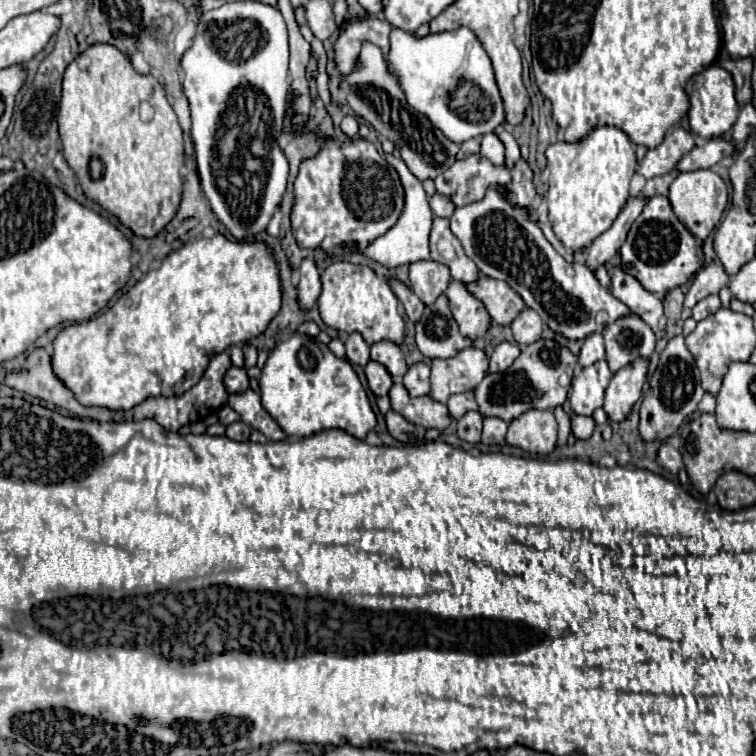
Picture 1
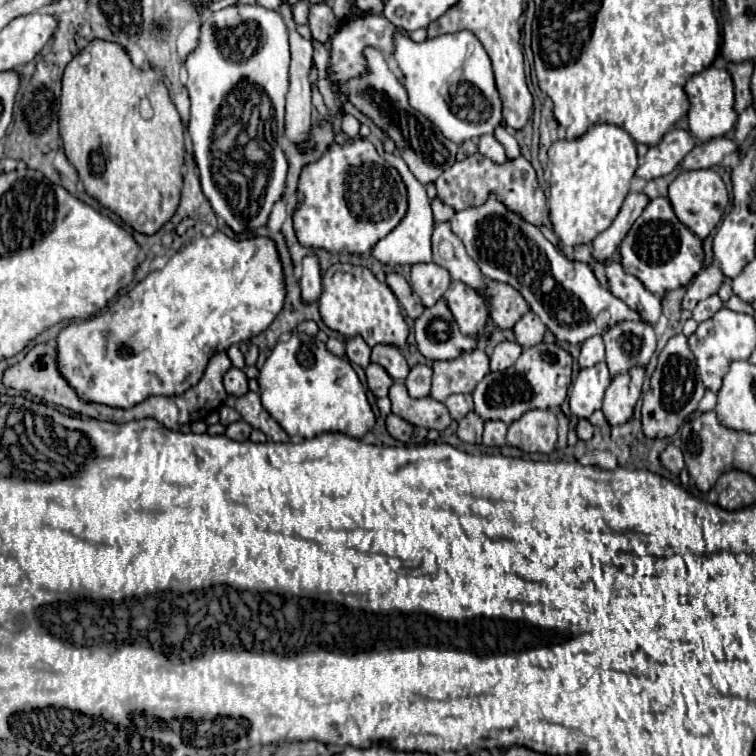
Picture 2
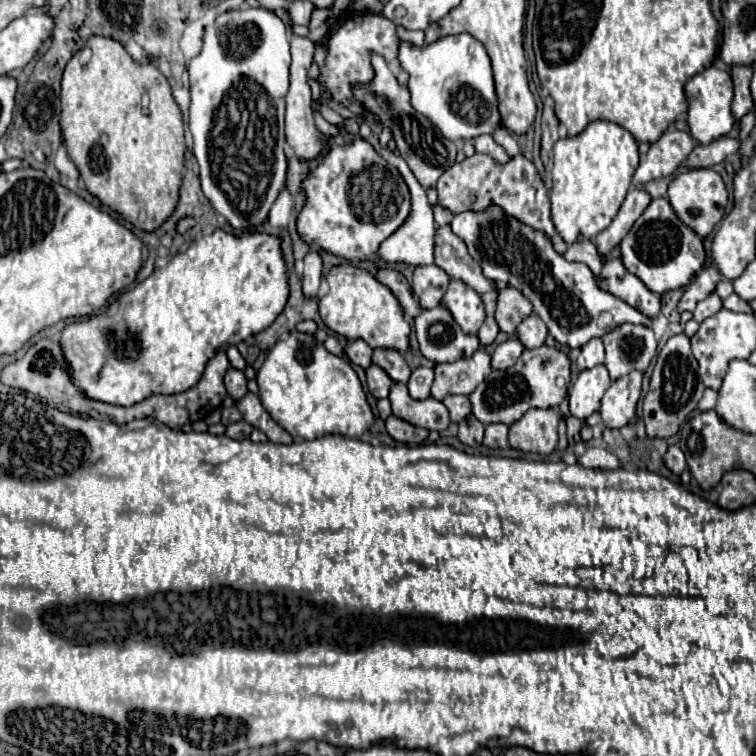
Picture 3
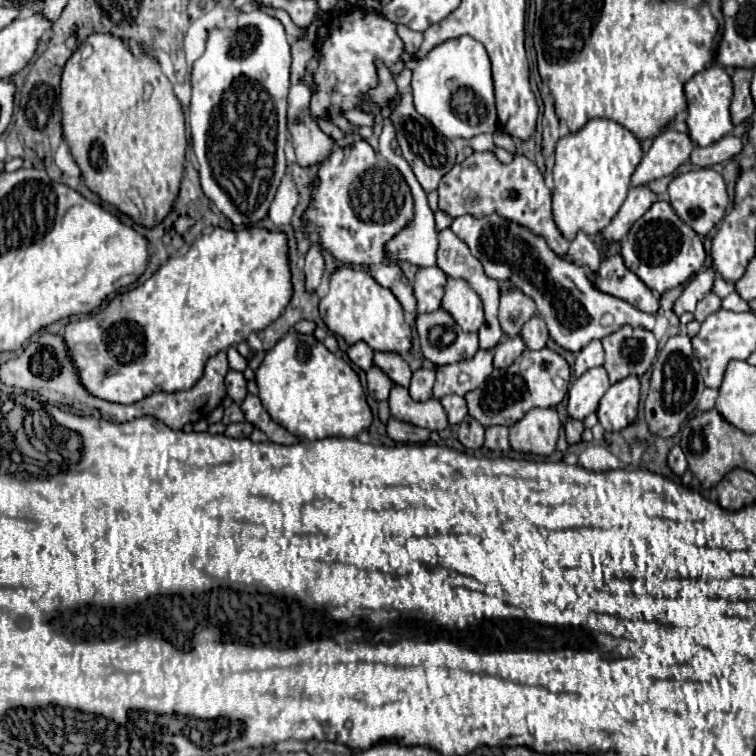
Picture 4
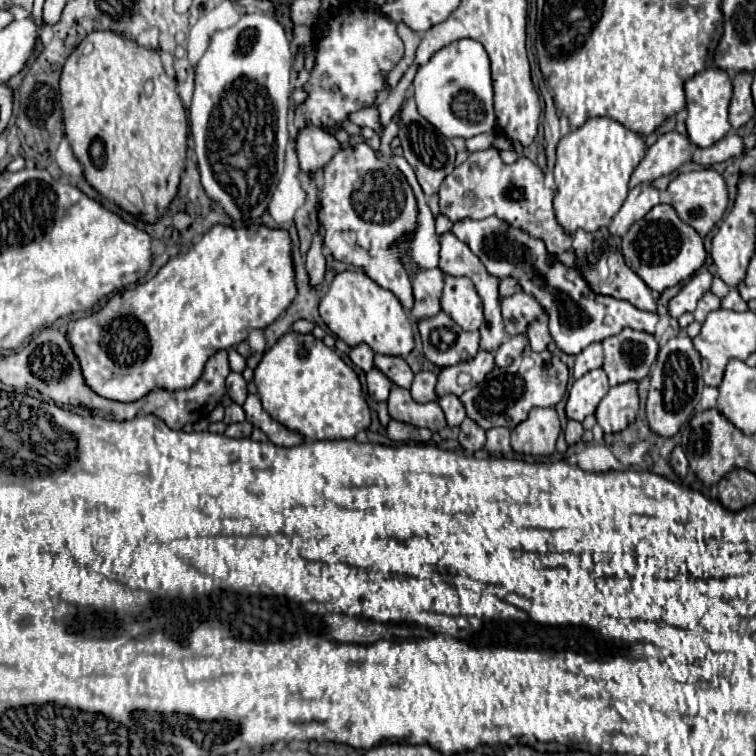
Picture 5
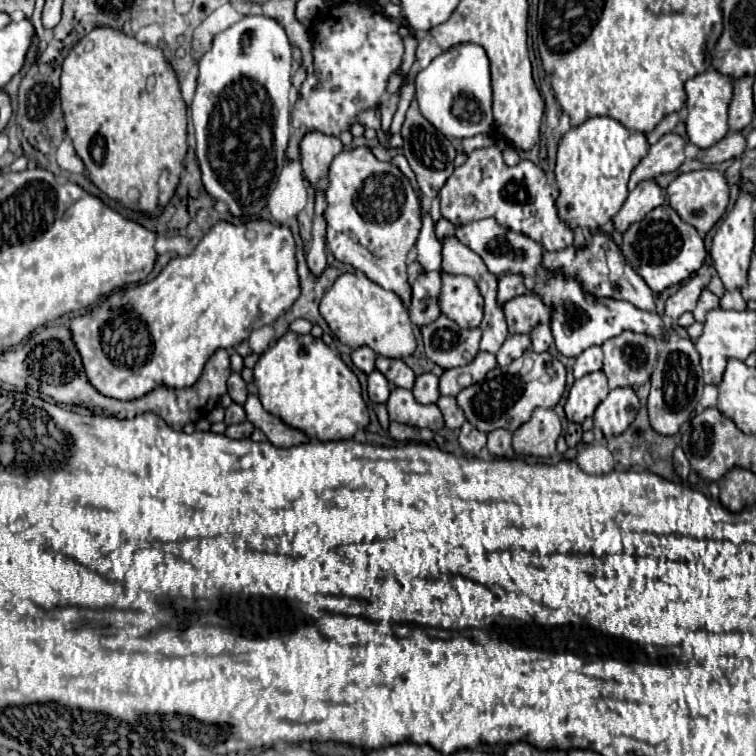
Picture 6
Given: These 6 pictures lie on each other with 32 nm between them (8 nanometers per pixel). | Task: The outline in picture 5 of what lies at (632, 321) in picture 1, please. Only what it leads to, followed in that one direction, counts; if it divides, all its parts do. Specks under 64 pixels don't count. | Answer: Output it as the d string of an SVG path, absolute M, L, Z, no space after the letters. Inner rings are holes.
M624 328L616 336L602 340L604 346L604 370L610 378L610 386L636 380L640 382L656 360L658 342L648 332L636 332Z

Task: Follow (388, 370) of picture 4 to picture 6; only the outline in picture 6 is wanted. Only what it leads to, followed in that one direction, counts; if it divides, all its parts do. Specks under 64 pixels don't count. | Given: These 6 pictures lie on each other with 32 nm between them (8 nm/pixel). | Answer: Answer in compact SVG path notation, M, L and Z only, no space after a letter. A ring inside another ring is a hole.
M378 356L376 358L376 368L388 378L388 382L392 382L394 386L400 386L400 388L406 388L410 390L414 386L414 372L404 364L404 360L398 360L398 358L384 358L384 356Z

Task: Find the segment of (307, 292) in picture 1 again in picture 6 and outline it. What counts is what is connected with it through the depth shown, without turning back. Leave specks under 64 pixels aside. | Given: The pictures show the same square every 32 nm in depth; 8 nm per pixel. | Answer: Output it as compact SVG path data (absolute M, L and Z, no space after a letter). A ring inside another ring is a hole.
M322 192L316 194L316 214L314 214L314 230L312 230L312 246L306 254L306 262L308 262L308 268L310 272L318 278L324 270L326 270L326 222L324 222L324 212L326 208L326 202L324 202L324 196Z

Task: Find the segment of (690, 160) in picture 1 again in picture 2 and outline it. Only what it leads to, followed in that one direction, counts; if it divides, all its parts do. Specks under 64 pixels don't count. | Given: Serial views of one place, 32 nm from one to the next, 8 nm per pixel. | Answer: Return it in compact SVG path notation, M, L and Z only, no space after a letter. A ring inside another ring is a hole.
M716 138L716 140L708 140L706 144L696 146L692 152L688 152L688 156L684 156L682 160L682 168L684 170L700 170L700 168L712 168L716 166L726 154L736 152L736 144L728 138Z

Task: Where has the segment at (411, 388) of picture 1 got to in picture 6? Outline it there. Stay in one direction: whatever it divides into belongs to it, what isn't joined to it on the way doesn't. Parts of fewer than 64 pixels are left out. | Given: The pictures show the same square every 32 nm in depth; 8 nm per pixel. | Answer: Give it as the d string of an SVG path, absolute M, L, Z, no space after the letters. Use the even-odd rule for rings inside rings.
M432 372L416 376L416 384L412 388L412 394L420 404L434 404L440 398L438 376L434 376Z

